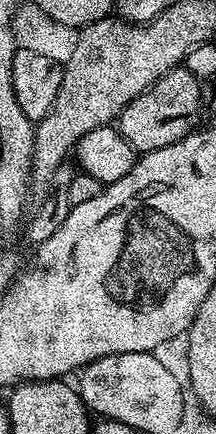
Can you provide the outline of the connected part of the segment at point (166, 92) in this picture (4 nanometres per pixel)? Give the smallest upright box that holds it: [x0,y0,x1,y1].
[117,68,200,155]

